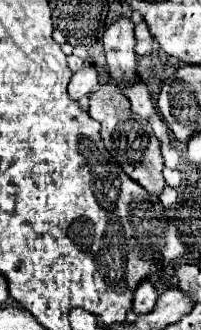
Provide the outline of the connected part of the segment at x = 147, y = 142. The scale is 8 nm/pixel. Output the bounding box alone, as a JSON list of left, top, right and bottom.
[88,83,166,197]

